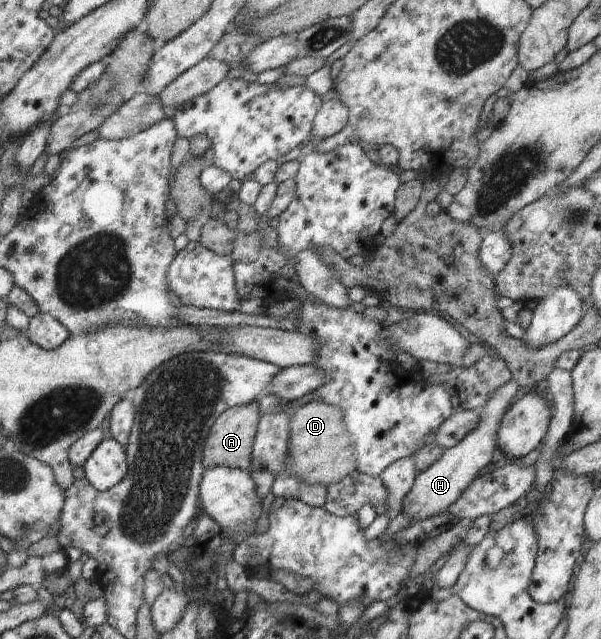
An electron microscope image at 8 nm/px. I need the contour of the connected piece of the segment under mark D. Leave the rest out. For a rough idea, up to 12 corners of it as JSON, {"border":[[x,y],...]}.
{"border":[[312,399],[290,417],[288,467],[310,484],[356,470],[341,408]]}

